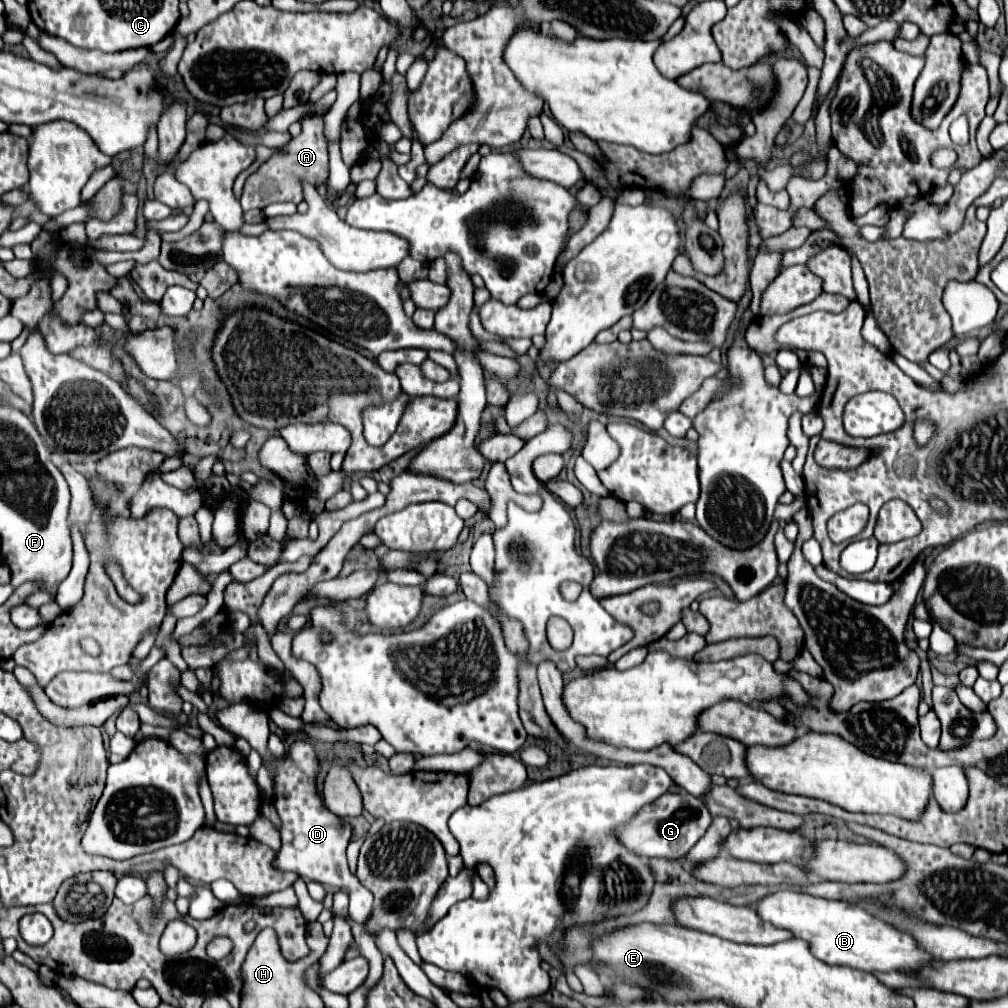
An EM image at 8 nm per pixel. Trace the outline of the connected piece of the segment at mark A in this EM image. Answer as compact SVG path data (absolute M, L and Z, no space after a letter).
M305 119L303 121L303 133L295 137L285 149L273 157L269 157L263 167L259 167L245 183L243 189L243 209L263 209L271 203L281 203L281 201L293 201L299 203L303 201L303 191L299 179L307 179L311 183L325 181L329 171L329 161L327 161L327 139L323 133L323 119Z

